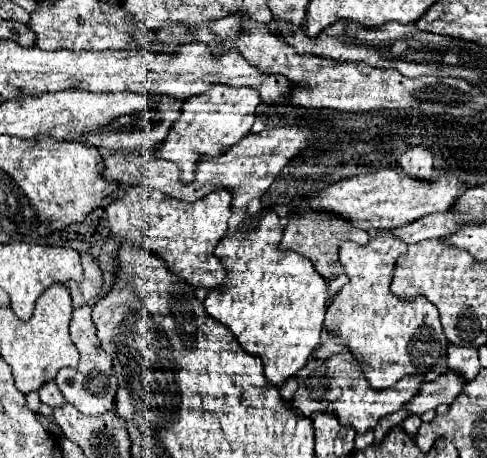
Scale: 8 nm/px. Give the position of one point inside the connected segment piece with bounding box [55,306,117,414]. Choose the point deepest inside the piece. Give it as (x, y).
(90, 386)

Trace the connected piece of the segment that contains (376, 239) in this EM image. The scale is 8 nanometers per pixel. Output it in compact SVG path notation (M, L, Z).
M375 230L365 246L343 240L339 260L349 276L349 284L335 294L325 316L325 328L337 332L351 354L363 362L365 378L377 390L391 388L407 374L421 374L425 380L435 380L447 370L449 342L437 308L425 296L401 300L391 292L393 264L401 254L405 254L405 244L391 230Z

